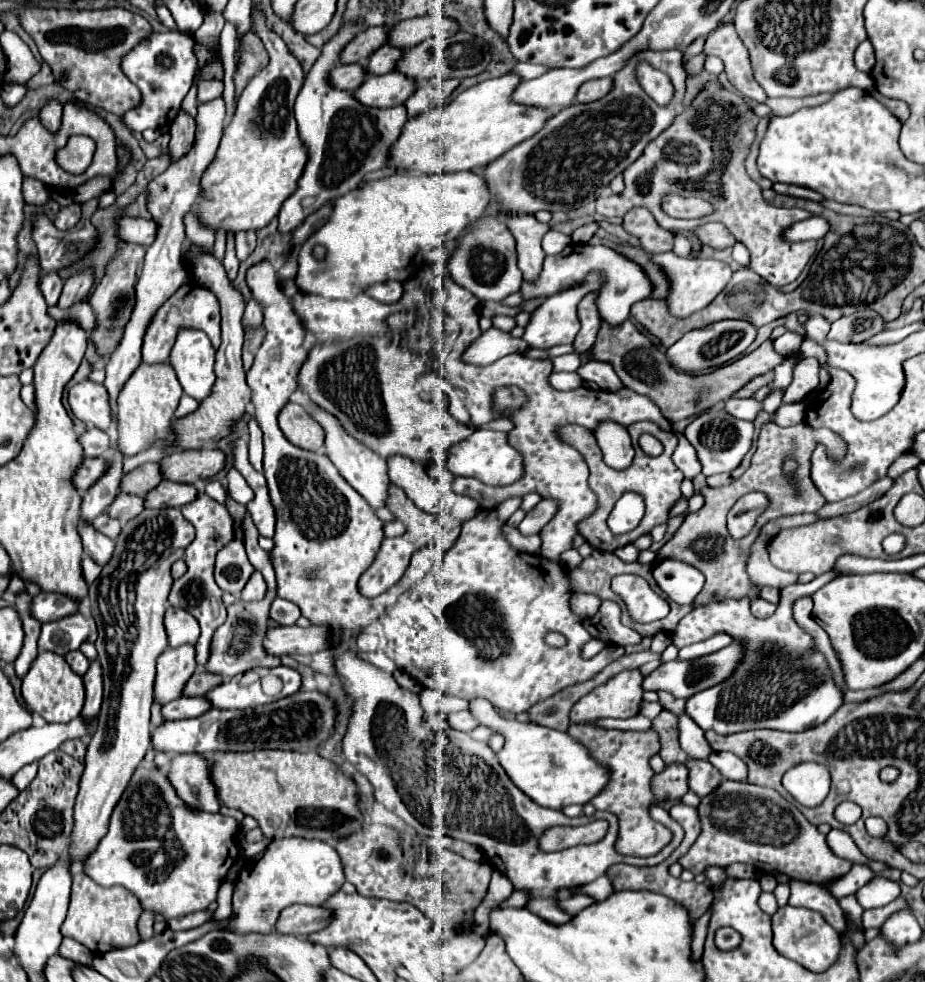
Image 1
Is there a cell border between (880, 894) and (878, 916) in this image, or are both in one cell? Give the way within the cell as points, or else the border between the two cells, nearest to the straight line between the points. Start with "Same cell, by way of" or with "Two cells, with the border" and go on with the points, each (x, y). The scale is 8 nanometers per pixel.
Two cells, with the border (864, 911), (872, 910), (878, 907), (883, 907), (887, 904), (893, 903), (901, 895)

